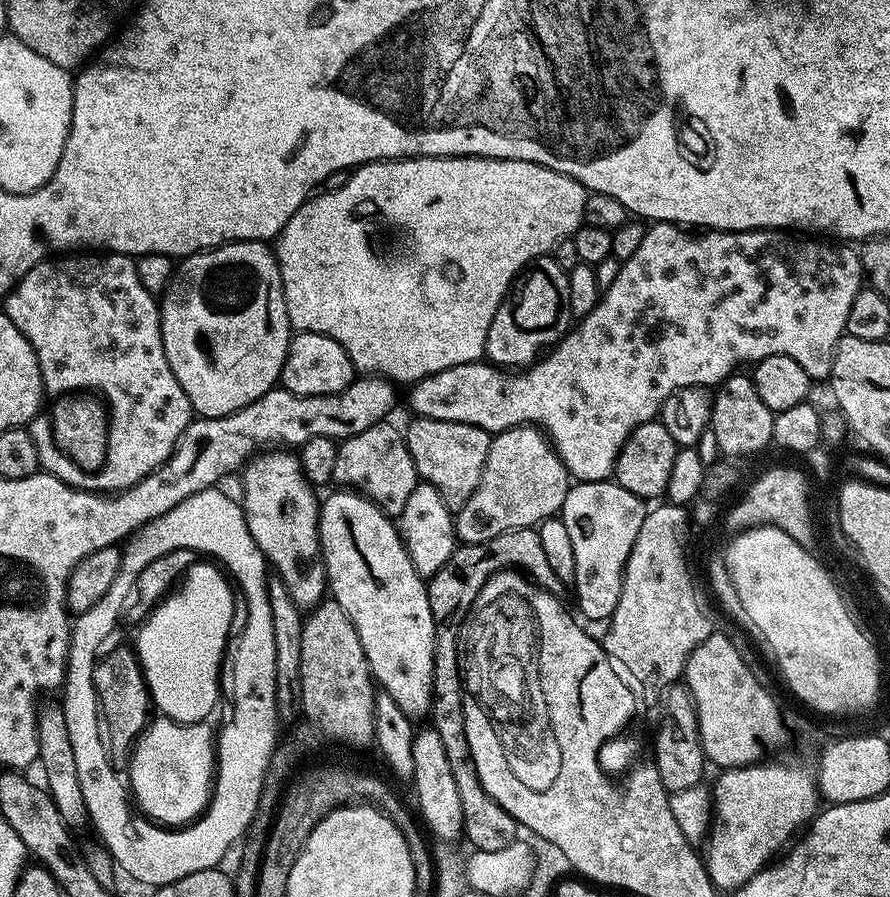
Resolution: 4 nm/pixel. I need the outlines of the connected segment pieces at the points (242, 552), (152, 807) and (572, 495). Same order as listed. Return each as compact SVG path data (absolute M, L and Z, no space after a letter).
M219 487L207 488L186 498L181 504L174 506L174 510L147 525L146 530L141 531L127 545L128 552L140 562L145 555L166 554L170 550L187 550L193 554L205 552L208 556L212 555L214 559L224 563L223 571L235 581L239 591L248 596L246 615L265 616L268 613L265 555L253 541L243 507L220 491Z
M167 718L157 719L142 732L148 748L136 746L131 749L126 780L128 784L132 783L131 795L132 792L136 795L141 810L145 812L141 813L149 821L160 826L187 826L203 813L210 799L215 775L214 730L207 721L183 724Z
M611 479L586 480L569 487L562 519L574 550L571 583L576 584L576 604L586 619L601 622L612 619L620 597L624 567L645 513L645 501Z

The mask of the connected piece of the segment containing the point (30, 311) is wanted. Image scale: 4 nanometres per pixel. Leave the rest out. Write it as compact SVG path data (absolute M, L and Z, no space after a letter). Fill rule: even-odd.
M105 252L45 258L3 297L2 310L36 352L47 393L93 392L105 400L109 417L107 446L104 464L91 477L95 491L115 494L131 488L172 455L194 413L178 378L174 378L174 370L170 370L170 362L166 362L157 297L142 286L133 257Z

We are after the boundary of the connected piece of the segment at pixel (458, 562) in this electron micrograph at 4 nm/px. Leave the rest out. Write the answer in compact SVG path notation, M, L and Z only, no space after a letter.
M535 527L520 528L498 534L497 537L481 544L461 543L452 557L427 581L428 601L434 606L441 602L448 606L463 604L471 606L475 604L476 595L488 579L495 572L508 569L527 574L539 587L551 594L555 593L557 591L555 588L561 587L562 584L562 581L556 577L556 572L550 570L550 562L546 562L546 552L542 550L539 531Z

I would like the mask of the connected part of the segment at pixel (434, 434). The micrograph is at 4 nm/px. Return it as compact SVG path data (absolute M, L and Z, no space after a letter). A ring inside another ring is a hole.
M416 418L404 432L404 442L414 458L416 475L425 484L432 484L442 494L442 502L457 514L479 486L486 466L487 452L493 437L484 428L462 422L446 422L430 418Z

